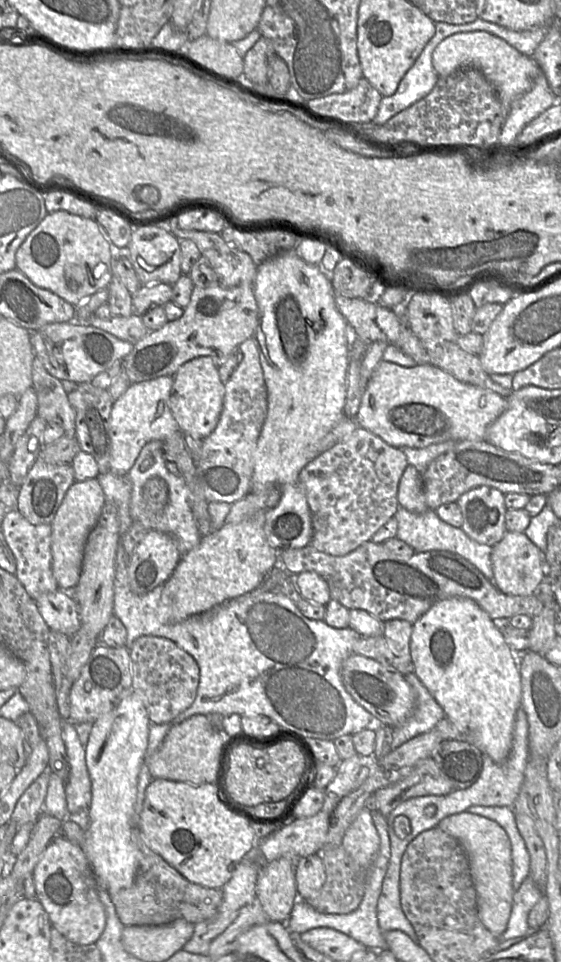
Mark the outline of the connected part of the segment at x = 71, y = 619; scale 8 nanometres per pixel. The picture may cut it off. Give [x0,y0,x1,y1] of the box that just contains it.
[35,589,82,637]

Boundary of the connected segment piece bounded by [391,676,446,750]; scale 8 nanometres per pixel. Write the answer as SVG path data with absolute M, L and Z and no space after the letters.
M415 676L405 677L414 692L415 706L408 719L394 728L392 750L420 734L434 730L437 723L446 717L443 708L422 682Z

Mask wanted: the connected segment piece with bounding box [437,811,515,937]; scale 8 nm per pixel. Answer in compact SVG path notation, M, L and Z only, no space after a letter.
M467 811L442 819L438 826L463 846L477 893L477 908L483 925L496 937L505 931L513 904L512 853L510 839L495 821Z

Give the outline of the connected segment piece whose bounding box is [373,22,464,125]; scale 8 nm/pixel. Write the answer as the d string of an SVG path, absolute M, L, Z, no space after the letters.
M435 22L435 34L428 41L412 67L404 75L395 94L383 97L373 122L384 125L398 113L425 98L438 82L438 74L433 68L432 55L435 48L448 36L460 33L458 27L464 24Z

